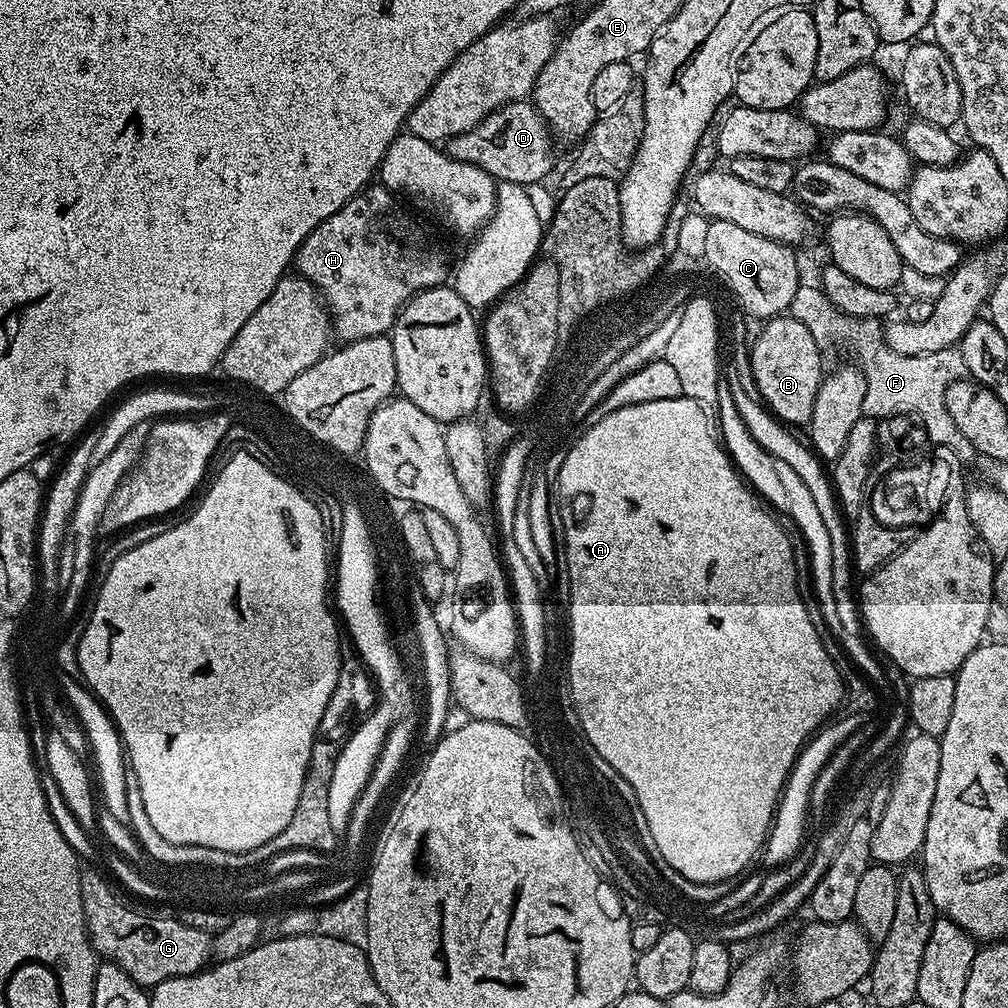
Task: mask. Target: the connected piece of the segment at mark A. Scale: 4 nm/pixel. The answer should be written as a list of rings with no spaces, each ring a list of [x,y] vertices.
[[[679,396],[679,397],[678,397],[678,398],[666,398],[666,399],[665,399],[665,400],[663,400],[663,401],[662,401],[662,402],[642,402],[642,403],[641,403],[641,404],[639,404],[639,405],[638,405],[638,406],[626,406],[626,407],[625,407],[625,408],[623,408],[623,409],[622,409],[622,410],[614,410],[614,411],[613,411],[613,412],[611,412],[611,414],[610,414],[610,415],[608,415],[608,416],[604,416],[604,417],[602,417],[602,419],[601,419],[601,420],[597,420],[597,421],[595,421],[595,423],[593,423],[593,424],[592,424],[592,425],[591,425],[591,426],[592,426],[592,427],[593,427],[593,428],[592,428],[592,429],[590,429],[590,430],[589,430],[589,432],[588,432],[588,433],[586,433],[586,434],[585,434],[585,436],[584,436],[584,437],[582,437],[582,438],[581,438],[581,440],[580,440],[580,441],[578,441],[578,442],[577,442],[577,444],[576,444],[576,442],[575,442],[575,443],[573,443],[573,444],[572,444],[572,445],[571,445],[571,448],[570,448],[570,450],[569,450],[569,453],[568,453],[568,454],[566,454],[566,458],[565,458],[565,460],[564,460],[564,461],[562,461],[562,462],[560,462],[560,463],[559,463],[559,464],[558,464],[558,471],[557,471],[557,472],[556,472],[556,487],[555,487],[555,490],[556,490],[556,494],[557,494],[557,497],[558,497],[558,499],[559,499],[559,501],[560,501],[560,513],[561,513],[561,514],[562,514],[562,526],[563,526],[563,527],[564,527],[564,537],[565,537],[565,538],[566,538],[566,562],[567,562],[567,563],[568,563],[568,573],[569,573],[569,574],[570,574],[570,590],[569,590],[569,591],[568,591],[568,595],[567,595],[567,597],[566,597],[566,603],[568,603],[568,624],[569,624],[569,626],[570,626],[570,627],[572,627],[572,649],[570,649],[570,650],[569,650],[569,652],[568,652],[568,679],[567,679],[567,678],[566,678],[566,685],[567,685],[567,686],[568,686],[568,688],[569,688],[569,690],[570,690],[570,692],[571,692],[571,697],[572,697],[572,704],[573,704],[573,706],[574,706],[574,708],[575,708],[575,709],[576,709],[576,714],[577,714],[577,718],[578,718],[578,719],[580,719],[580,722],[581,722],[581,730],[582,730],[582,731],[584,731],[584,732],[585,732],[585,736],[586,736],[586,738],[587,738],[587,739],[588,739],[588,740],[589,740],[589,742],[590,742],[590,746],[592,746],[592,747],[593,747],[593,748],[594,748],[594,750],[596,750],[596,751],[597,751],[597,752],[598,752],[598,754],[599,754],[599,755],[600,755],[600,756],[601,756],[601,757],[602,757],[602,758],[604,758],[604,759],[605,759],[605,760],[606,760],[606,762],[608,762],[608,763],[609,763],[609,764],[610,764],[610,766],[612,766],[612,767],[613,767],[613,768],[614,768],[614,770],[616,770],[616,771],[617,771],[617,772],[618,772],[618,774],[619,774],[619,775],[620,775],[620,776],[621,776],[621,777],[622,777],[622,778],[626,778],[626,782],[630,782],[630,790],[634,790],[634,794],[635,794],[635,795],[636,795],[636,797],[637,797],[637,798],[638,798],[638,806],[642,806],[642,814],[646,814],[646,826],[650,826],[650,834],[651,834],[651,835],[652,835],[652,837],[653,837],[653,838],[654,838],[654,846],[658,846],[658,854],[662,854],[662,858],[663,858],[663,860],[664,860],[664,861],[663,861],[663,863],[666,863],[666,864],[669,864],[669,865],[670,865],[670,866],[674,866],[674,870],[678,870],[678,874],[682,874],[682,875],[683,875],[683,876],[685,876],[685,877],[686,877],[686,878],[687,878],[687,880],[693,880],[693,882],[695,882],[695,884],[715,884],[715,885],[719,885],[719,884],[720,884],[720,883],[721,883],[721,881],[720,881],[720,880],[722,880],[722,882],[728,882],[728,881],[730,881],[730,873],[731,873],[731,872],[736,872],[736,868],[740,868],[740,864],[744,864],[744,860],[748,860],[748,856],[752,856],[752,848],[756,848],[756,844],[760,844],[760,836],[764,836],[764,824],[768,824],[768,811],[770,811],[770,806],[771,806],[771,804],[773,804],[773,803],[774,803],[774,798],[775,798],[775,796],[776,796],[776,787],[777,787],[777,786],[778,786],[778,778],[779,778],[779,777],[780,777],[780,776],[781,776],[781,774],[783,774],[783,773],[784,773],[784,767],[786,767],[786,761],[787,761],[787,760],[792,760],[792,751],[794,751],[794,749],[795,749],[795,748],[797,748],[797,747],[798,747],[798,745],[799,745],[799,744],[800,744],[800,739],[802,739],[802,734],[807,734],[807,733],[808,733],[808,728],[809,728],[809,726],[811,726],[811,724],[816,724],[816,720],[820,720],[820,716],[824,716],[824,712],[828,712],[828,708],[832,708],[832,704],[836,704],[836,696],[840,696],[840,684],[836,684],[836,667],[835,667],[835,666],[834,666],[834,662],[830,662],[830,654],[826,654],[826,650],[825,650],[825,649],[824,649],[824,647],[823,647],[823,646],[822,646],[822,642],[823,642],[823,641],[824,641],[824,639],[825,639],[825,637],[824,637],[824,636],[823,636],[823,635],[822,635],[822,632],[821,632],[821,629],[818,629],[818,628],[816,628],[816,627],[815,627],[815,626],[814,626],[814,622],[810,622],[810,614],[806,614],[806,606],[805,606],[805,605],[804,605],[804,604],[803,604],[803,603],[802,603],[802,602],[801,602],[801,601],[800,601],[800,595],[799,595],[799,594],[798,594],[798,590],[797,590],[797,589],[796,589],[796,571],[795,571],[795,570],[794,570],[794,554],[793,554],[793,553],[792,553],[792,547],[791,547],[791,546],[790,546],[790,542],[789,542],[789,541],[788,541],[788,534],[787,534],[787,531],[786,531],[786,528],[785,528],[785,525],[784,525],[784,524],[783,524],[783,523],[782,523],[782,524],[781,524],[781,525],[780,525],[780,524],[779,524],[779,522],[778,522],[778,521],[776,521],[776,520],[775,520],[775,518],[776,518],[776,519],[777,519],[777,517],[776,517],[776,516],[775,516],[775,515],[773,515],[773,513],[772,513],[772,512],[771,512],[771,511],[769,511],[769,509],[768,509],[768,508],[767,508],[767,507],[765,507],[765,505],[764,505],[764,504],[763,504],[763,503],[761,503],[761,501],[760,501],[760,500],[759,500],[759,499],[758,499],[758,496],[757,496],[757,493],[756,493],[756,492],[755,492],[755,491],[753,491],[753,489],[752,489],[752,488],[751,488],[751,487],[749,487],[749,485],[748,485],[748,484],[747,484],[747,483],[745,483],[745,481],[744,481],[744,480],[743,480],[743,479],[742,479],[742,477],[741,477],[741,475],[740,475],[740,473],[739,473],[739,471],[737,471],[737,469],[736,469],[736,468],[735,468],[735,467],[734,467],[734,465],[733,465],[733,463],[732,463],[732,461],[731,461],[731,459],[730,459],[730,457],[729,457],[729,455],[728,455],[728,453],[727,453],[727,452],[725,452],[725,451],[724,451],[724,449],[723,449],[723,447],[722,447],[722,444],[721,444],[721,441],[720,441],[720,440],[719,440],[719,439],[717,439],[717,437],[716,437],[716,436],[715,436],[715,435],[714,435],[714,428],[713,428],[713,425],[712,425],[712,428],[711,428],[711,426],[710,426],[710,425],[708,425],[708,416],[707,416],[707,415],[708,415],[708,416],[709,416],[709,413],[708,413],[708,412],[707,412],[707,411],[706,411],[706,409],[705,409],[705,407],[704,407],[704,405],[703,405],[703,404],[699,404],[699,403],[698,403],[698,402],[694,402],[694,401],[693,401],[693,400],[691,400],[691,399],[690,399],[690,398],[682,398],[682,397],[681,397],[681,396]]]

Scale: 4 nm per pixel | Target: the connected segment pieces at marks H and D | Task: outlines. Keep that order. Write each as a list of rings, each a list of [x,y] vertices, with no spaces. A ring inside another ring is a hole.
[[[369,186],[364,191],[359,192],[354,198],[350,198],[350,202],[346,202],[346,206],[342,206],[342,210],[338,210],[338,214],[330,214],[330,218],[326,218],[326,222],[322,222],[315,228],[312,233],[300,243],[300,247],[296,250],[294,257],[294,268],[304,279],[309,280],[315,288],[318,289],[329,313],[335,335],[341,336],[341,341],[351,342],[353,340],[361,340],[362,338],[370,338],[371,336],[385,335],[391,329],[392,323],[396,320],[401,308],[416,295],[417,292],[424,292],[428,288],[439,288],[445,283],[444,280],[449,279],[450,268],[448,272],[448,264],[444,261],[444,256],[428,241],[428,236],[424,233],[424,228],[412,216],[407,216],[402,209],[396,208],[397,197],[389,192],[383,186]]]
[[[528,100],[494,110],[478,126],[450,138],[446,151],[450,158],[486,170],[493,180],[506,184],[533,186],[552,172],[552,143],[554,137],[547,120],[540,116],[536,105]]]

